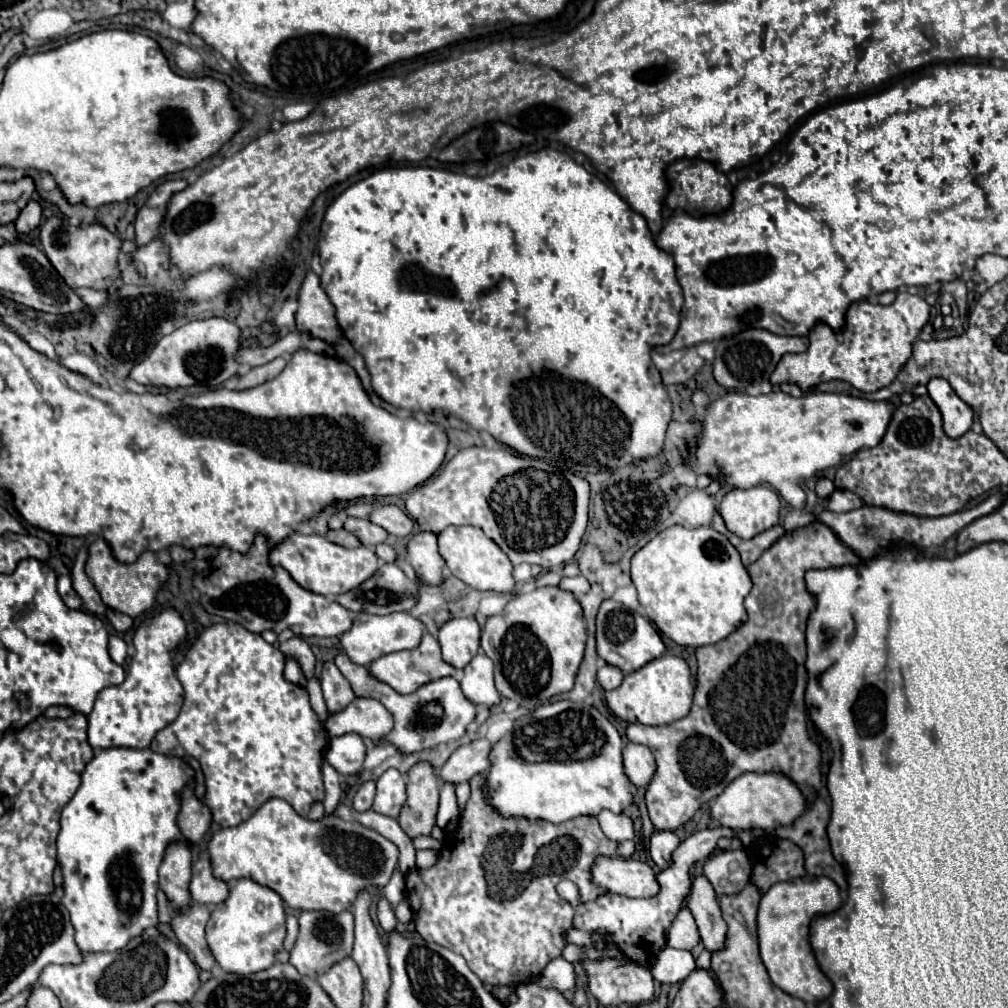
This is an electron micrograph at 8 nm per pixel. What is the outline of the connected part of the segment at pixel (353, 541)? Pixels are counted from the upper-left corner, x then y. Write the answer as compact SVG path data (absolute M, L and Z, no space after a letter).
M338 529L338 531L328 531L326 533L326 539L336 543L336 545L342 545L342 547L360 547L360 541L356 539L356 535L352 535L350 531L346 529Z

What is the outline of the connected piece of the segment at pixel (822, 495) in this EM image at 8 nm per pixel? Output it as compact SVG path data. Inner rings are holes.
M820 477L818 483L816 483L816 495L818 495L818 499L822 499L822 501L828 501L834 489L836 489L834 483L832 483L830 479L826 479L826 477Z

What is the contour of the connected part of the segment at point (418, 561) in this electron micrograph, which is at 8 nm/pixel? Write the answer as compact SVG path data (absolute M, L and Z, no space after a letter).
M416 533L408 543L408 559L414 571L428 585L440 585L444 579L444 559L440 559L434 533Z

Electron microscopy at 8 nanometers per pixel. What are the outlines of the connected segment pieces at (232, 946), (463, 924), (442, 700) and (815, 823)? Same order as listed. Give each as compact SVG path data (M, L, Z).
M234 881L230 895L224 903L216 905L206 925L206 941L216 959L216 963L236 975L250 975L264 971L276 963L276 953L282 951L282 941L286 935L286 913L284 901L272 889L252 881Z
M478 773L470 779L470 785L472 785L472 795L464 807L464 813L460 815L460 823L458 823L458 829L446 839L446 845L444 849L440 849L440 855L438 855L438 861L434 867L430 869L420 869L418 875L420 875L420 883L414 887L414 873L408 873L406 875L406 899L414 911L414 925L416 925L416 931L422 935L422 939L428 939L432 943L440 943L442 947L450 949L450 951L456 951L458 955L464 955L468 967L484 981L484 983L490 983L490 985L508 985L508 987L516 987L520 983L530 983L530 981L536 981L540 977L540 973L544 971L544 967L562 955L562 949L566 947L566 939L564 939L564 933L568 929L574 927L572 923L572 917L574 917L574 909L570 903L566 903L564 899L558 897L558 893L554 893L556 885L562 881L562 879L570 879L578 885L580 889L580 895L584 901L594 901L598 899L600 895L608 893L604 887L596 885L592 881L592 865L596 861L596 857L616 857L616 849L618 849L618 841L610 841L604 837L604 833L600 831L600 825L598 825L598 819L596 817L576 817L576 819L570 819L570 821L564 821L564 823L550 823L550 821L544 821L544 819L526 819L526 817L504 817L500 815L494 805L488 801L488 795L486 795L486 773Z
M340 653L334 663L342 671L342 675L350 681L358 697L380 699L380 703L384 703L384 707L388 707L388 711L394 713L396 727L392 729L392 735L384 739L384 743L392 743L404 753L414 753L414 751L436 747L440 743L450 743L452 739L460 739L468 723L472 723L476 717L476 705L464 697L454 677L444 677L444 679L426 683L424 687L416 689L412 695L396 695L396 691L392 691L392 687L388 687L386 683L376 683L376 679L368 675L366 667L354 665L348 659L348 655Z
M816 799L816 803L804 813L804 817L796 819L794 823L780 827L776 835L794 841L798 847L802 847L806 855L806 871L810 875L830 877L842 891L846 891L846 873L842 865L834 859L830 841L826 835L828 825L828 807L822 799Z

